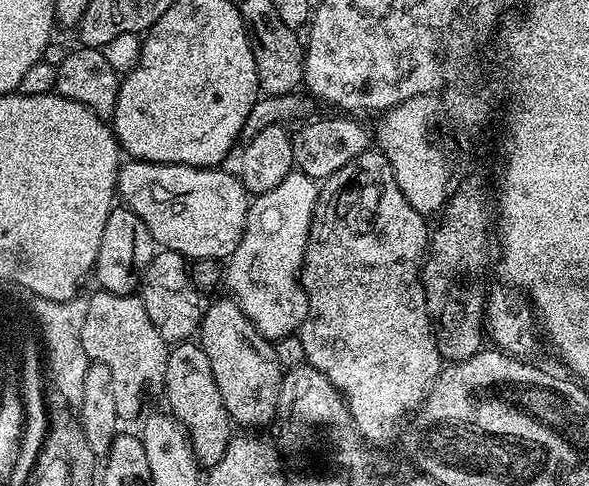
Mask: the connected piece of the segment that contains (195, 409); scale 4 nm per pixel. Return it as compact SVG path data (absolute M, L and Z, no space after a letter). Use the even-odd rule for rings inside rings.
M199 342L177 343L169 350L163 387L168 398L167 410L184 426L197 463L204 469L212 468L226 453L228 442L234 436L234 424L222 401L222 393L218 393L218 381L214 381L214 369L210 369L210 357L206 357Z

